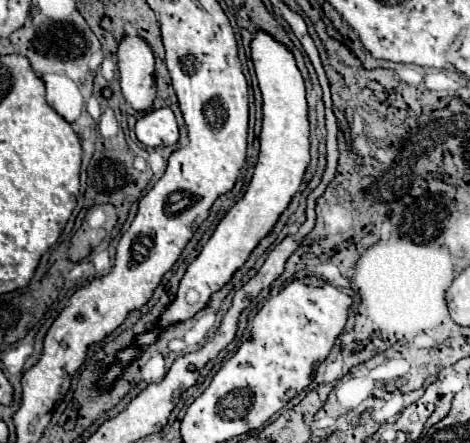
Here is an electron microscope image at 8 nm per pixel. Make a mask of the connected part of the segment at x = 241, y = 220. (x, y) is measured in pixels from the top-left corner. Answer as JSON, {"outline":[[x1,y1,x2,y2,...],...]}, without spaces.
{"outline":[[257,30,251,40,251,60,263,96,263,124,259,136,261,150,247,192,229,212,225,212,225,216,219,220,215,232,211,234,203,250,187,266,175,298,167,304,167,308,157,318,153,328,137,334,131,340,131,344,127,344,115,354,113,364,109,364,107,370,95,382,95,388,101,392,107,392,115,386,115,382,125,374,129,364,137,360,141,346,155,344,159,340,161,330,165,330,171,324,189,320,209,304,211,296,231,280,231,276,247,262,253,248,273,230,281,212,289,206,293,194,301,186,305,168,309,164,309,120,303,76,295,64,291,50,283,42,277,42,265,30]]}

